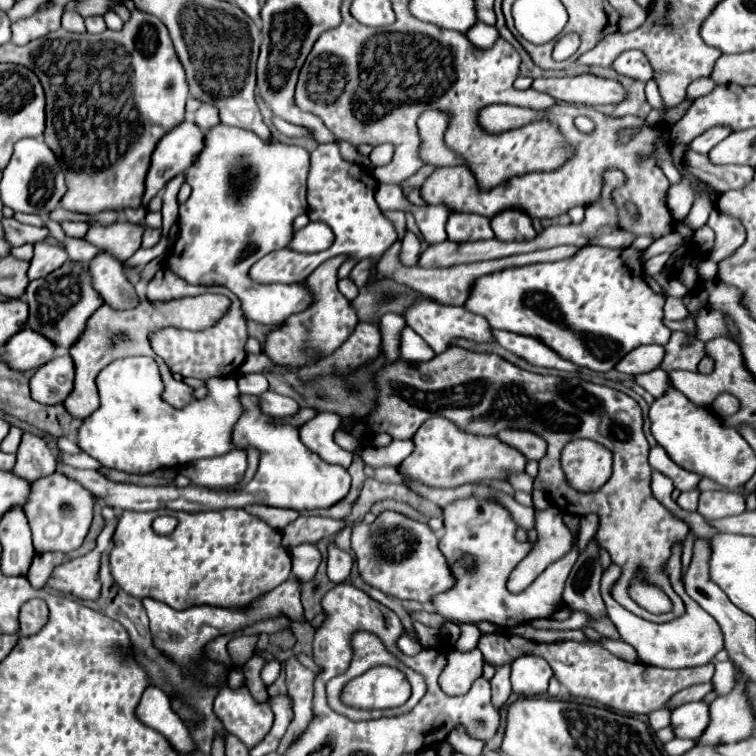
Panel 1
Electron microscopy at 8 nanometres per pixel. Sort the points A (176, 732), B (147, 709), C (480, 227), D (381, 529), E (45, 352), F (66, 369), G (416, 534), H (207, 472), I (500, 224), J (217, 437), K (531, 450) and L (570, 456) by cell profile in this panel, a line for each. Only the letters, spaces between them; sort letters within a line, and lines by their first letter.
A B
C
D G
E
F
H
I
J
K
L

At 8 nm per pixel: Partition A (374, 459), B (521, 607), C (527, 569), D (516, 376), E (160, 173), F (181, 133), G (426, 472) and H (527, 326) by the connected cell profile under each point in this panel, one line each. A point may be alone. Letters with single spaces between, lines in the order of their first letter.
A
B
C
D
E F
G
H

